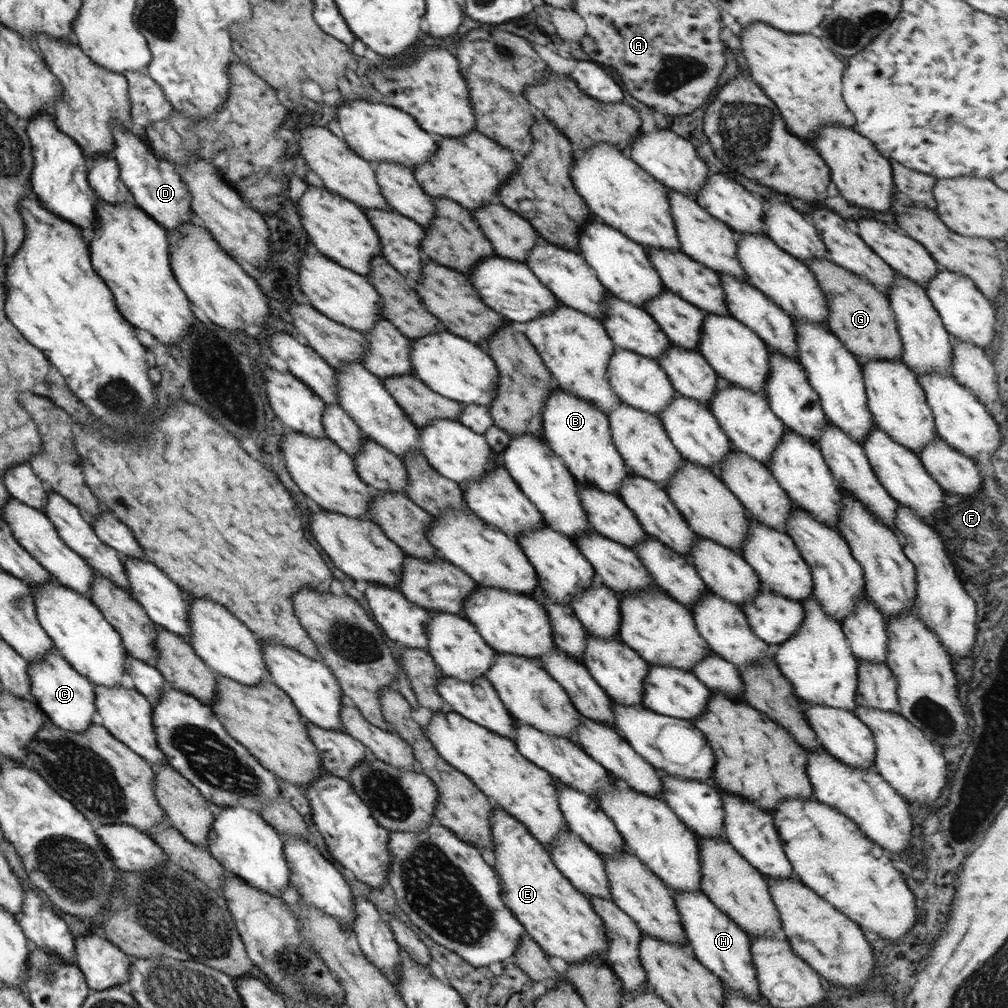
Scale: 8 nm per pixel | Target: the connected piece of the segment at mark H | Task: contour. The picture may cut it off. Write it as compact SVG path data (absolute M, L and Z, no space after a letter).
M674 889L672 894L676 900L676 909L680 911L680 920L688 939L689 950L694 957L724 984L726 991L742 993L753 1001L758 1001L763 1005L768 1004L756 981L756 967L751 955L750 936L726 913L718 910L703 893L690 894Z

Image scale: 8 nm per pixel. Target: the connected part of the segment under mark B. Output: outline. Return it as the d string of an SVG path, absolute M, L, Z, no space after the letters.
M557 384L543 409L544 441L562 459L577 484L592 486L596 490L620 497L620 488L628 474L628 467L615 447L607 416L596 405L560 390Z

